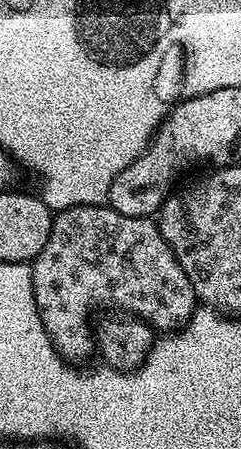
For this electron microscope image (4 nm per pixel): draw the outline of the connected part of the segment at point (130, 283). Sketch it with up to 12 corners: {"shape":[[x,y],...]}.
{"shape":[[152,217],[52,218],[32,294],[60,356],[94,353],[92,305],[156,331],[198,298]]}

